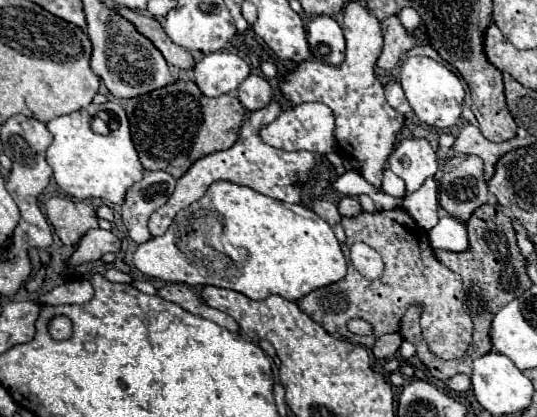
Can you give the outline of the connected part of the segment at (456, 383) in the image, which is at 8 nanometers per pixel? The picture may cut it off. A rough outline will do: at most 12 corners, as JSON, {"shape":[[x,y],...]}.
{"shape":[[455,375],[447,381],[453,391],[467,391],[471,379]]}

